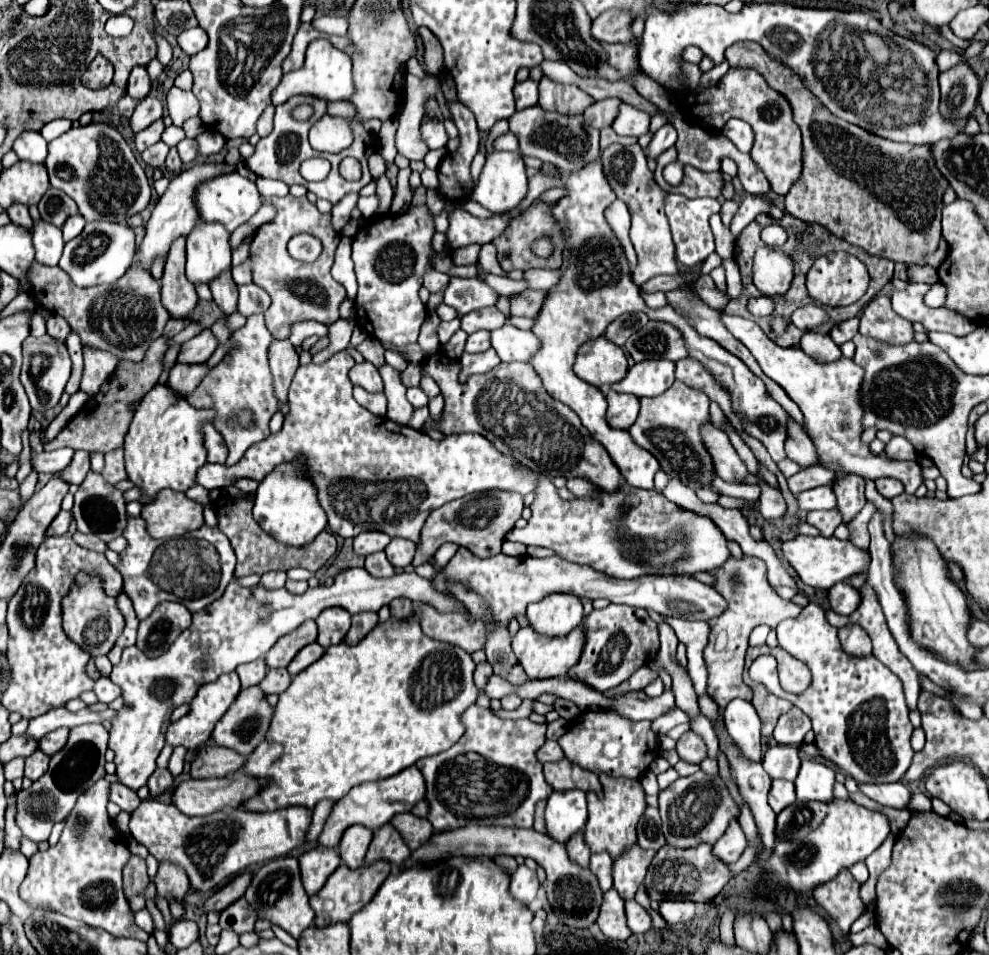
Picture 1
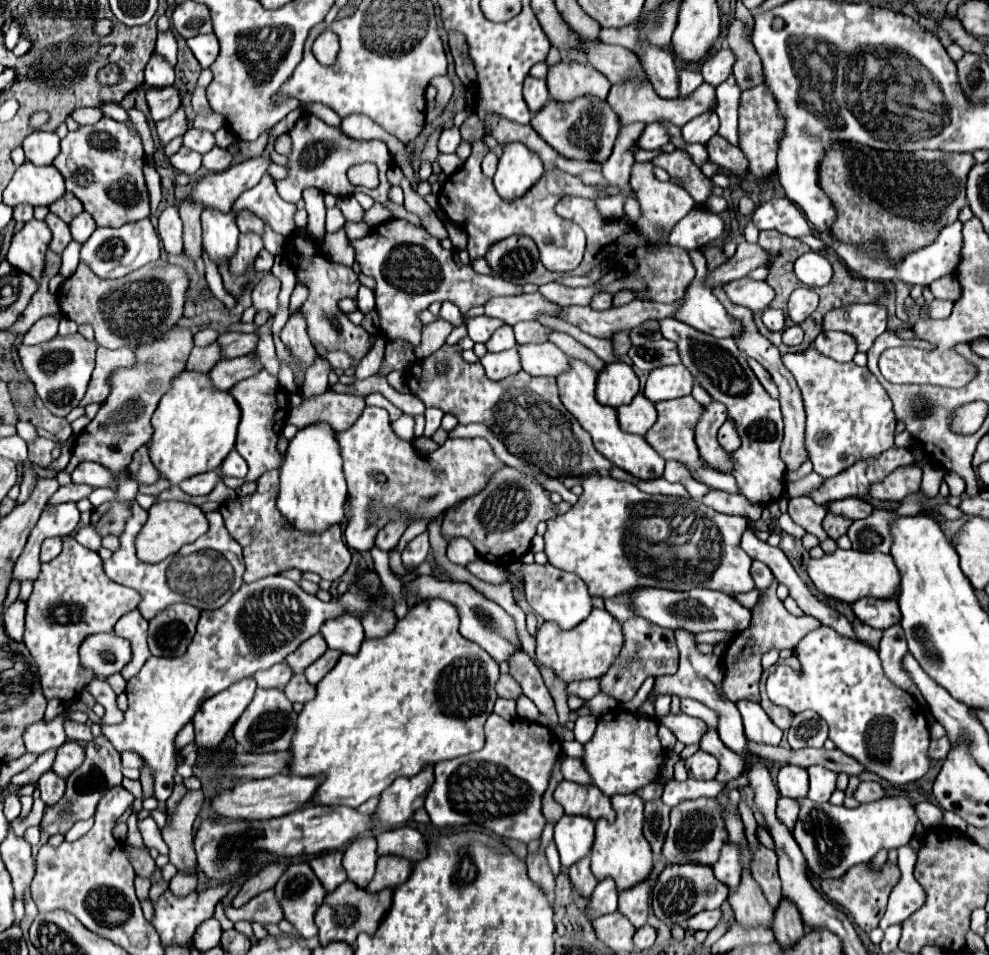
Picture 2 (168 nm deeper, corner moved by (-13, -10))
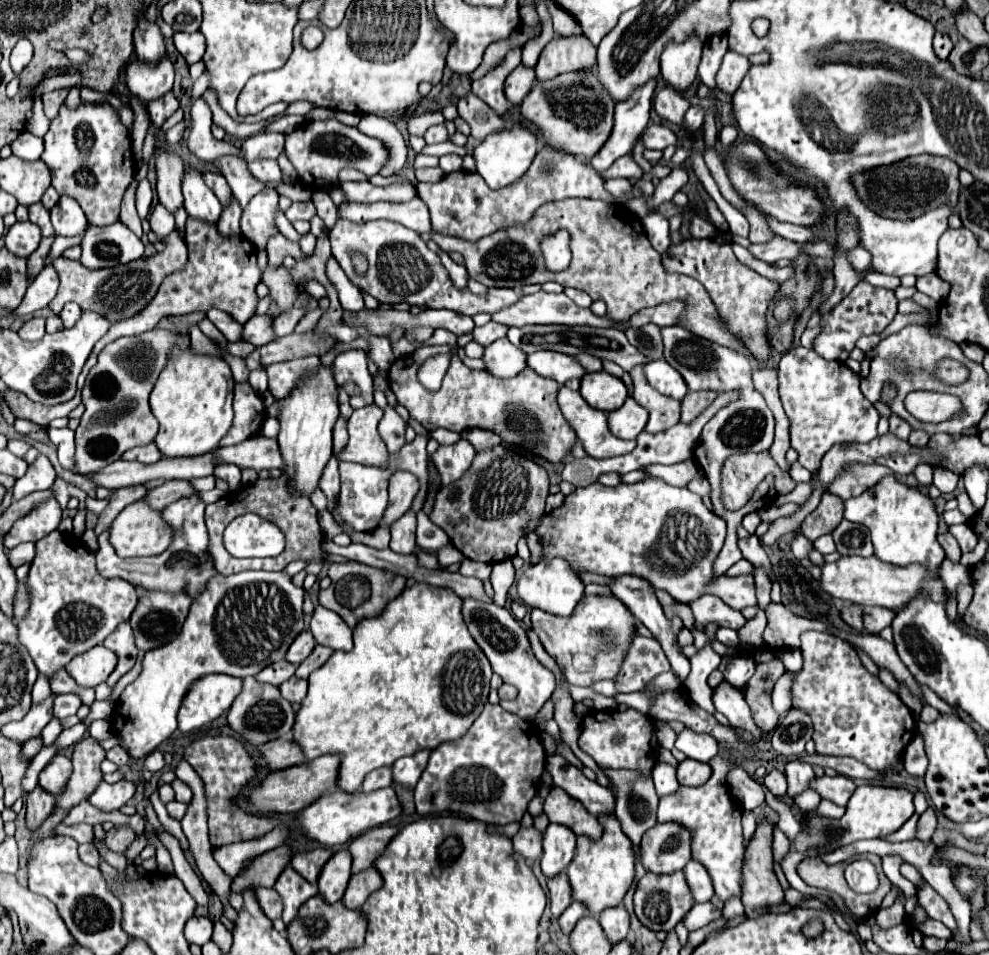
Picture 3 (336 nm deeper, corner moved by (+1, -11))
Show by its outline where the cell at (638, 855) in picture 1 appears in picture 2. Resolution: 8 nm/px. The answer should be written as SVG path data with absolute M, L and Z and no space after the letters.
M644 880L636 884L636 888L628 888L620 892L620 904L618 910L636 926L640 928L646 922L650 908L650 880Z

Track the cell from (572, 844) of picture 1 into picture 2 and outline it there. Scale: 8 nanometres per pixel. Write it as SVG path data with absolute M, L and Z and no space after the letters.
M588 856L582 858L580 862L576 862L574 866L570 866L568 876L570 876L574 892L580 894L580 896L590 896L592 890L594 890L594 886L598 884L596 876L590 870L590 858Z

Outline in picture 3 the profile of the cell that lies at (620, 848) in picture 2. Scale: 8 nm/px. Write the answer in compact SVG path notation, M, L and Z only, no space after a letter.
M602 815L598 819L604 827L602 839L590 841L588 837L578 837L576 857L566 871L572 887L572 899L584 903L588 915L594 917L598 917L602 909L620 905L634 879L634 849L630 839L622 833L618 819L614 815Z

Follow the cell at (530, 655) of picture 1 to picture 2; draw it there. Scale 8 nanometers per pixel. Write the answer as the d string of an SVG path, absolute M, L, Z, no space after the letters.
M594 608L592 614L576 626L576 630L560 630L554 622L544 622L536 634L536 660L540 666L550 668L560 680L590 680L600 678L618 656L622 648L622 628L606 610Z

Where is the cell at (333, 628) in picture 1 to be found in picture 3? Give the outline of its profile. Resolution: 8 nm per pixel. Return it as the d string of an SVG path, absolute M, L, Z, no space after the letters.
M316 605L310 631L316 637L318 645L330 647L334 651L350 651L352 649L352 629L340 619L338 613Z

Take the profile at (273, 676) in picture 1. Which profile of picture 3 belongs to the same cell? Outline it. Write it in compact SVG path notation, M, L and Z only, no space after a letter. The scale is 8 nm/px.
M292 677L292 679L288 679L286 683L280 685L280 693L290 703L302 703L302 699L306 697L306 687L308 687L308 683L304 679Z

